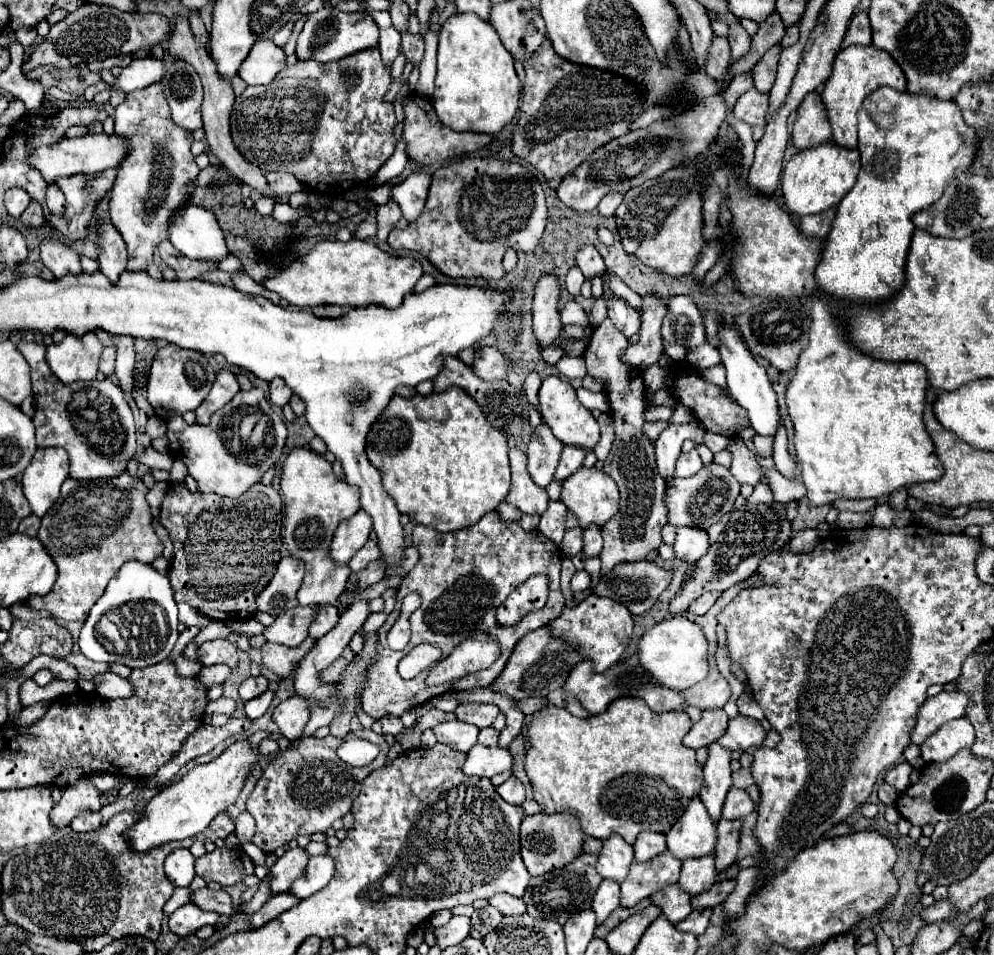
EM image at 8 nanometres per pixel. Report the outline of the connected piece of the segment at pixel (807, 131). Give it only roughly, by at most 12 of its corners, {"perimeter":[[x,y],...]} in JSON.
{"perimeter":[[808,93],[796,113],[796,149],[828,143],[832,127],[824,103]]}

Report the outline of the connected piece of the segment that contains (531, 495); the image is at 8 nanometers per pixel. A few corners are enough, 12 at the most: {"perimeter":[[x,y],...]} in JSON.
{"perimeter":[[510,449],[512,485],[506,501],[524,515],[542,515],[546,489],[538,487],[526,455]]}

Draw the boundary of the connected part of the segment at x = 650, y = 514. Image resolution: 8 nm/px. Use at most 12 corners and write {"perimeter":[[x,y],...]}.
{"perimeter":[[604,319],[584,353],[610,399],[604,473],[620,509],[602,527],[602,573],[660,547],[666,481],[642,433],[644,379]]}

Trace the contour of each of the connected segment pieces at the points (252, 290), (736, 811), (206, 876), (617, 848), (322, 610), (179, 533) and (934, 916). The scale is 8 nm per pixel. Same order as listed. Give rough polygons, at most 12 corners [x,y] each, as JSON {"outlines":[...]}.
{"outlines":[[[234,272],[235,288],[254,296],[263,296],[279,304],[277,293],[264,290],[245,272]],[[730,787],[722,817],[744,819],[752,813],[748,791]],[[240,847],[198,857],[196,875],[206,883],[234,885],[254,873]],[[618,833],[602,845],[596,871],[622,883],[634,861]],[[316,605],[308,629],[312,639],[326,635],[338,621],[334,605]],[[170,483],[174,599],[250,619],[280,561],[282,497]],[[948,899],[920,911],[920,919],[946,921],[954,913]]]}

